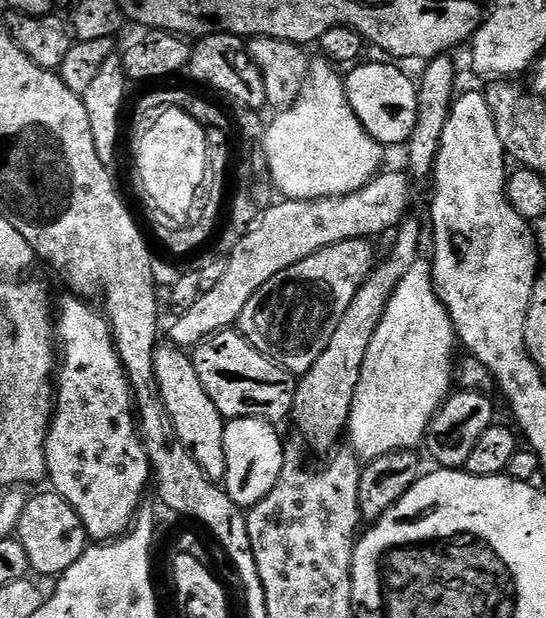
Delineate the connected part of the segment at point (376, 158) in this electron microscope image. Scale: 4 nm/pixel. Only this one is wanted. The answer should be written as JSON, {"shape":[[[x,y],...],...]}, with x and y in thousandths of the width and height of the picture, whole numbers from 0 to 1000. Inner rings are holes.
{"shape":[[[575,108],[555,150],[535,175],[509,180],[500,188],[500,202],[489,207],[496,288],[505,309],[524,324],[634,317],[674,298],[701,272],[700,233],[665,210],[639,170],[630,128],[603,110]]]}

